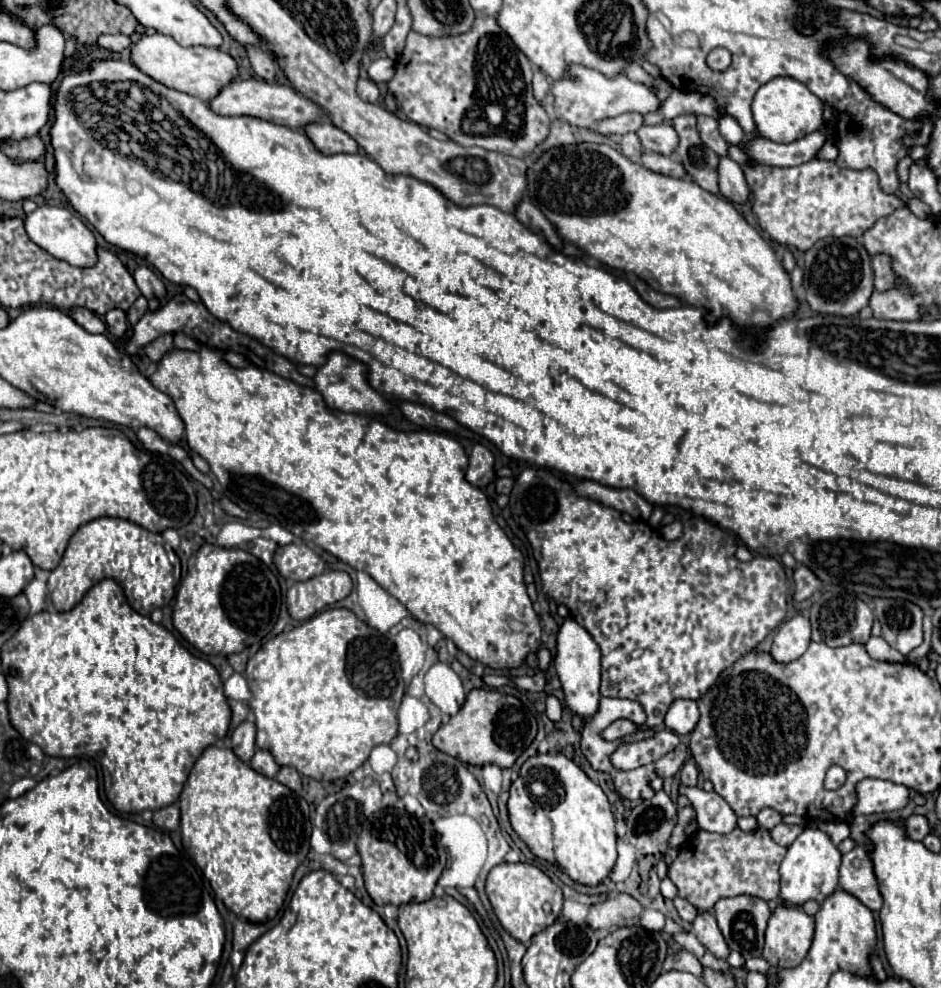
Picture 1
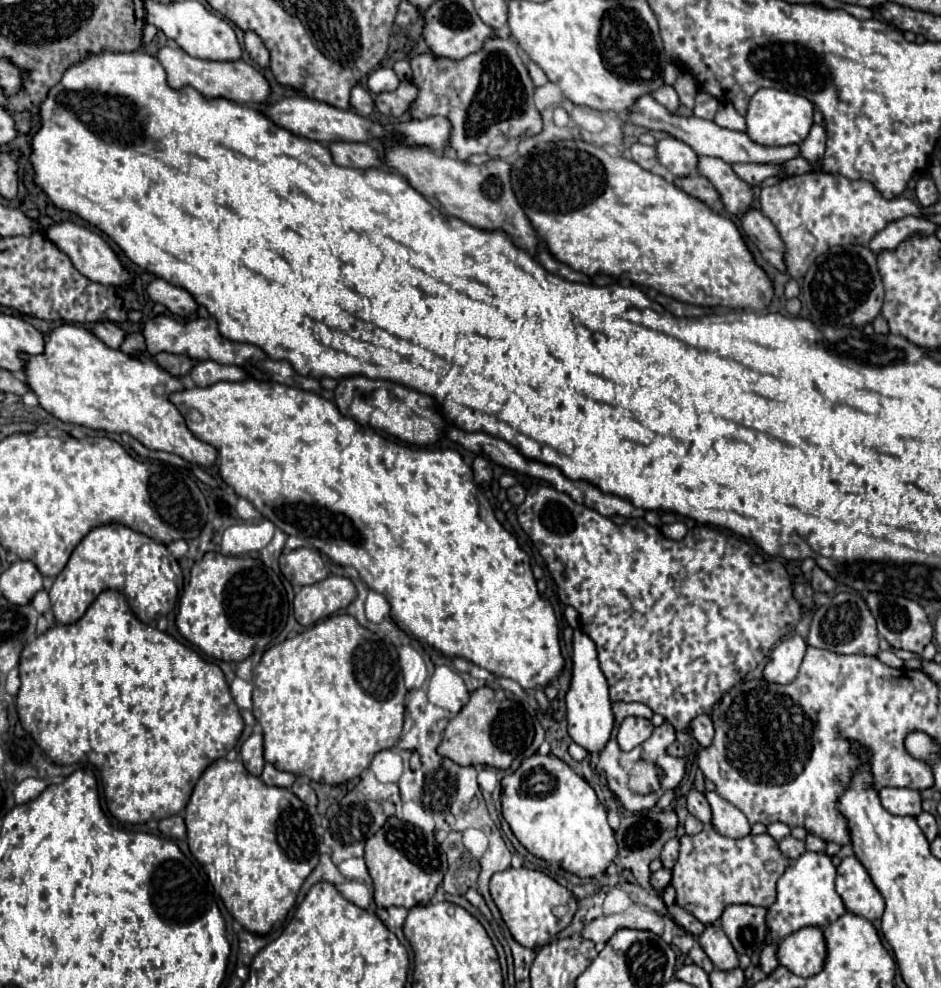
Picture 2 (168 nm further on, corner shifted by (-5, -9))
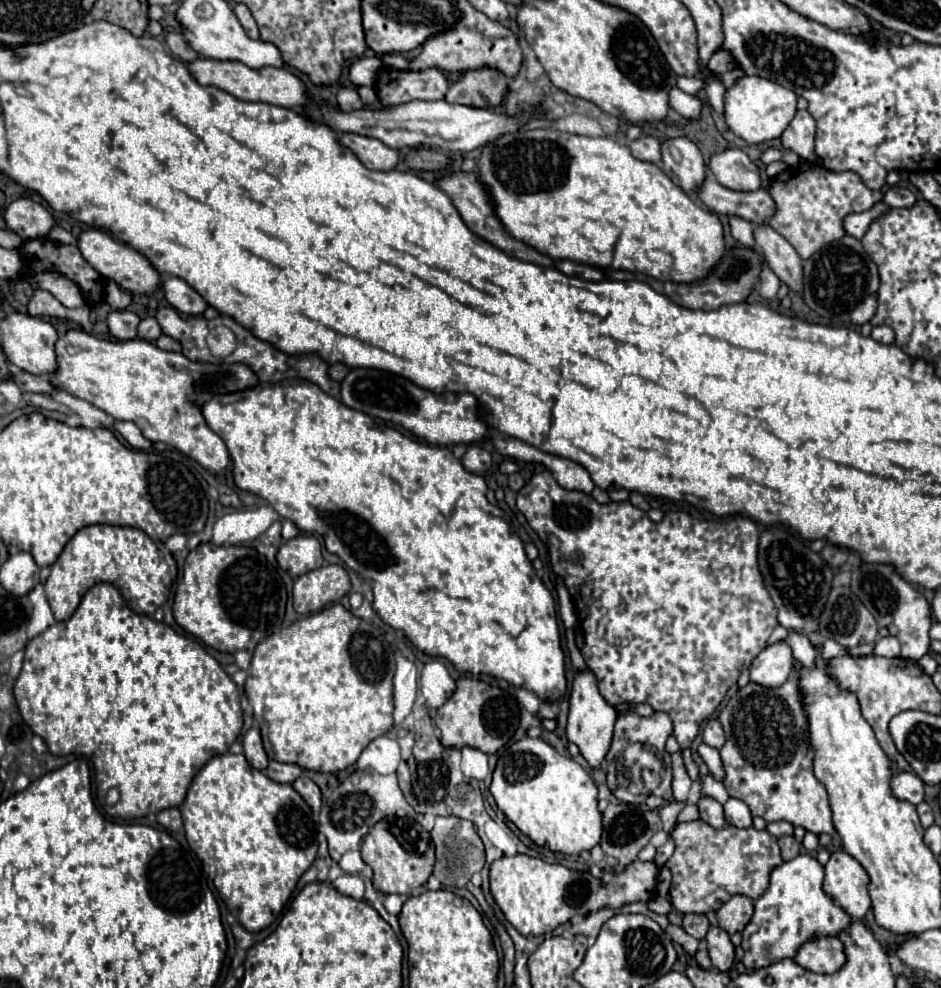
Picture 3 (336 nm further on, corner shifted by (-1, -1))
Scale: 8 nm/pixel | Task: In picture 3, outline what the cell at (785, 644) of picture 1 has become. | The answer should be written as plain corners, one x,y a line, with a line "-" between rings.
776,642
764,648
750,664
750,682
764,688
778,688
788,680
792,668
794,656
790,646
786,646
784,642

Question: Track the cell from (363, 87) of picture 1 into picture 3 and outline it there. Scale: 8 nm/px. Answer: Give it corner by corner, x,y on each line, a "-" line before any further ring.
342,88
338,92
338,108
342,112
354,112
362,108
362,100
354,88

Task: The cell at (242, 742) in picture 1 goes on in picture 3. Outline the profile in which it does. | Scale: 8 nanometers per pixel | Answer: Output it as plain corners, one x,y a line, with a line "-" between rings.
256,724
246,732
246,736
244,736
244,740
242,740
242,746
244,746
244,756
246,756
246,760
248,760
256,770
266,770
266,766
268,766
268,756
266,756
264,748
262,748
260,728
258,728

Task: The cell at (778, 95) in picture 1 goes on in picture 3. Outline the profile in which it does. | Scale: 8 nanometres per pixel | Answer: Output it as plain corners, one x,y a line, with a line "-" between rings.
742,76
724,94
724,118
730,130
746,140
748,144
760,144
774,138
786,130
796,114
796,94
772,80
760,76

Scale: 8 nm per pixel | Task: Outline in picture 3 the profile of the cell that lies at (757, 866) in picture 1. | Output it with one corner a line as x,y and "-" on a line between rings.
694,820
694,822
678,824
672,832
672,840
676,844
676,850
672,858
666,862
666,866
672,872
670,902
682,914
706,914
706,912
718,910
720,904
724,904
734,894
744,894
756,900
768,888
768,878
770,878
772,868
782,864
778,840
770,836
766,830
760,832
756,828
734,828
734,826
714,830
704,820

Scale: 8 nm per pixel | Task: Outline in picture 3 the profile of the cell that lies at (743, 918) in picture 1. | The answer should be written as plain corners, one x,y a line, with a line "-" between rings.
732,896
728,902
720,906
716,912
720,928
724,928
728,934
742,932
748,920
752,918
754,912
754,900
748,896

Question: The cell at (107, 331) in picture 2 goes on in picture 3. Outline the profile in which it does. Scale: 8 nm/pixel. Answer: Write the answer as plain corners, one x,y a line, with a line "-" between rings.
114,310
108,314
108,330
118,340
134,340
140,318
128,310

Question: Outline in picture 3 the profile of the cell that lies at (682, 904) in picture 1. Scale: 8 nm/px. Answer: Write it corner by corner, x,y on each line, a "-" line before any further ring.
686,914
682,928
684,928
690,936
694,936
694,938
698,938
698,940
704,940
704,936
706,936
706,932
708,932
708,928
710,928
710,922
708,922
708,918
706,918
704,914

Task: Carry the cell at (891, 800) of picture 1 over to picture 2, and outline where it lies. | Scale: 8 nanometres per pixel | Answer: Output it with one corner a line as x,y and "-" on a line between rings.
882,788
878,790
882,806
896,816
918,816
920,808
920,792
910,788

